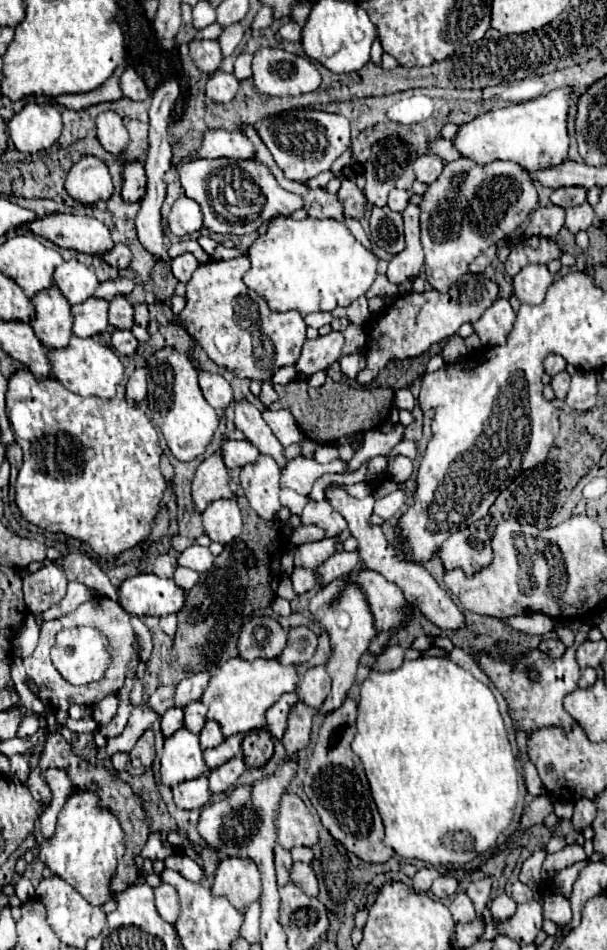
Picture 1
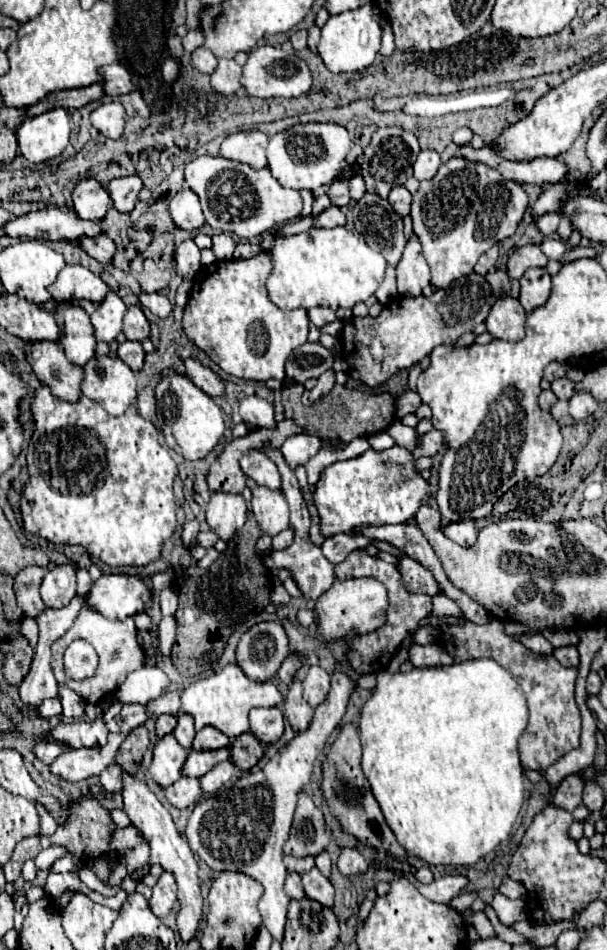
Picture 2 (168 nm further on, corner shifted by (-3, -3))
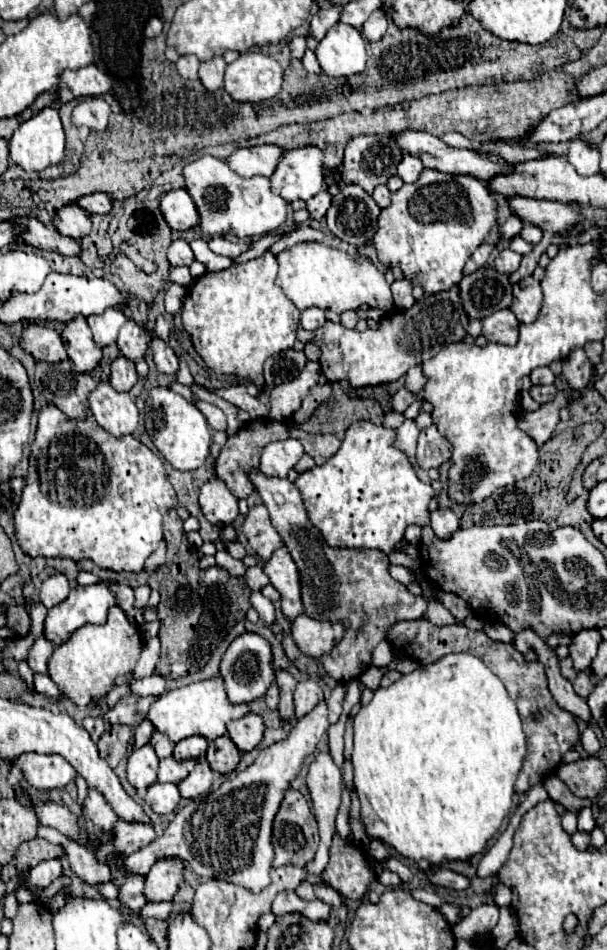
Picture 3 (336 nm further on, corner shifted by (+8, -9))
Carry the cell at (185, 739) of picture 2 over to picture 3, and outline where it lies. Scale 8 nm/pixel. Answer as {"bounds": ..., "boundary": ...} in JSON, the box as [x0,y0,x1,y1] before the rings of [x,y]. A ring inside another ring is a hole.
{"bounds":[148,732,174,758],"boundary":[[[154,732],[148,744],[154,748],[158,758],[168,758],[174,752],[174,744],[168,738],[164,738],[164,734],[160,734],[160,732]]]}

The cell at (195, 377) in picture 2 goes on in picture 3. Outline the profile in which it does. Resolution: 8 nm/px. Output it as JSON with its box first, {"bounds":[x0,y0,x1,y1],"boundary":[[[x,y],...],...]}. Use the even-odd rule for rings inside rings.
{"bounds":[150,338,178,374],"boundary":[[[152,338],[150,348],[154,352],[154,362],[156,362],[158,372],[164,372],[164,374],[176,374],[178,372],[178,358],[176,358],[174,350],[164,340]]]}

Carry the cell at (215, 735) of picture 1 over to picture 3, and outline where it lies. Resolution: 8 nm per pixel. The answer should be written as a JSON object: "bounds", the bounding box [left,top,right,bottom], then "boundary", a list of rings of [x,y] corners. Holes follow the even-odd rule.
{"bounds":[174,736,208,760],"boundary":[[[188,736],[184,740],[180,740],[174,748],[174,758],[176,760],[198,760],[206,756],[206,748],[208,748],[208,740],[202,736]]]}

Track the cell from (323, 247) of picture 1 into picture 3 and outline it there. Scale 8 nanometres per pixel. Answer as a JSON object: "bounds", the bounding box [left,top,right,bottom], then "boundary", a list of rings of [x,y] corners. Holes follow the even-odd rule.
{"bounds":[276,242,392,310],"boundary":[[[300,242],[278,256],[278,276],[276,284],[284,290],[284,294],[294,302],[298,310],[306,310],[310,306],[318,306],[322,310],[356,310],[362,304],[370,308],[392,310],[392,294],[384,274],[370,262],[362,260],[356,264],[346,252],[318,244],[318,242]]]}

